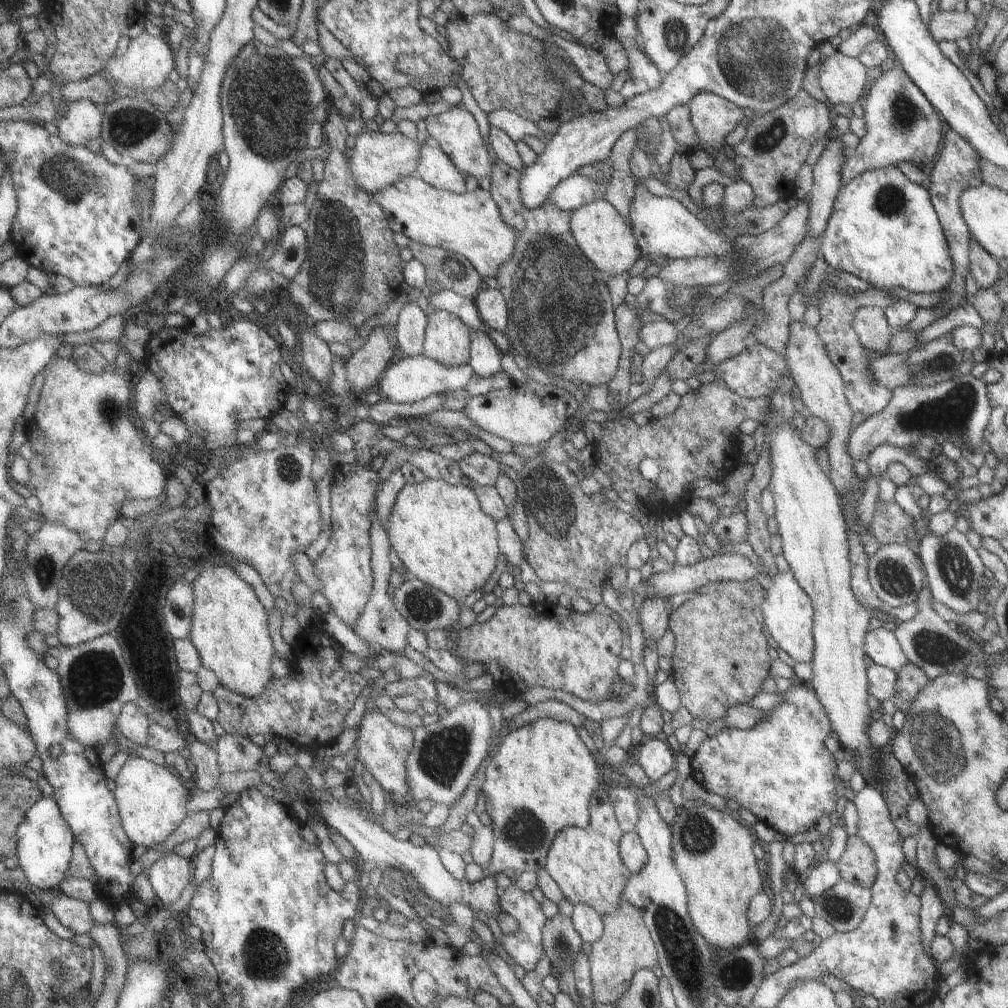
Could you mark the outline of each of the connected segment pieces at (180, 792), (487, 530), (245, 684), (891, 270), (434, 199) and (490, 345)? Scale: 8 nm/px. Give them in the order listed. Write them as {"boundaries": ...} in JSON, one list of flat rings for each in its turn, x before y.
{"boundaries":[[[129,757,115,781,117,788,114,792,118,802,121,804,123,824,129,837,136,845,142,844,142,846,150,849,160,846,165,840,174,836,181,824,190,816,188,804,190,804,190,800,192,800,197,789,193,784,184,782,174,770,165,764,156,764,156,762,146,760,146,758,142,757]],[[427,478,415,485,406,484,394,508,388,532,410,579,423,580,461,602,486,584,501,551,496,540,498,524,481,508,472,486]],[[229,565,202,566,202,573,192,583,197,599,195,602,193,629,190,633,192,642,198,647,203,666,214,670,220,682,232,692,259,697,269,690,270,684,276,678,272,663,277,655,274,648,274,638,270,632,270,614,266,606,260,602,254,586,242,580,236,570]],[[897,166,896,167,884,167,874,169,871,171,864,171,861,175,854,177,849,183,841,184,834,206,832,214,826,223,826,228,821,234,820,255,824,260,836,268,836,270,843,270,848,274,854,274,856,278,866,280,872,288,906,288,910,292,938,292,945,289,953,279,953,260,951,259,950,249,948,241,942,230,939,218,931,203,931,196,927,188,912,182]],[[412,176,375,192,374,196,396,232,402,232,412,241,463,254,483,279,495,277,505,260,516,251,517,233,501,219,489,190,478,188,473,192,457,193]],[[469,329,472,334,472,348,469,365,479,377,491,377,500,372,503,353,493,341,493,338,484,331]]]}

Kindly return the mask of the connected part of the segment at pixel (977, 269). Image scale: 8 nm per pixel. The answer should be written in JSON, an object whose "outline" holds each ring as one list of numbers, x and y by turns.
{"outline":[[971,238,969,244,969,272,976,279,977,288,985,289,992,286,1000,276,1002,268,998,265,998,259,988,254,976,240]]}

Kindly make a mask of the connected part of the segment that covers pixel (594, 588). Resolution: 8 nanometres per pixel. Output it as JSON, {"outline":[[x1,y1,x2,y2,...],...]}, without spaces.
{"outline":[[536,455,532,460,525,462,515,485,517,498,524,503,529,524,529,534,522,540,523,553,536,576,542,581,558,581,572,587,577,596,583,596,590,604,603,602,602,592,606,592,606,584,610,584,610,578,614,576,614,572,618,572,618,568,626,569,629,548,645,534,640,523,630,513,615,507,612,501,603,504,592,502,581,489,573,471,564,463,558,463,542,455]]}

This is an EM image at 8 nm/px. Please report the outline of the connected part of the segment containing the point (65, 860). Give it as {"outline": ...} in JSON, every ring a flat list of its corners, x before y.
{"outline":[[44,797,29,812,25,824,18,829,20,836,19,859,30,882,38,889,58,889,69,878,70,864,74,856,74,844,77,836,61,811,55,797]]}

